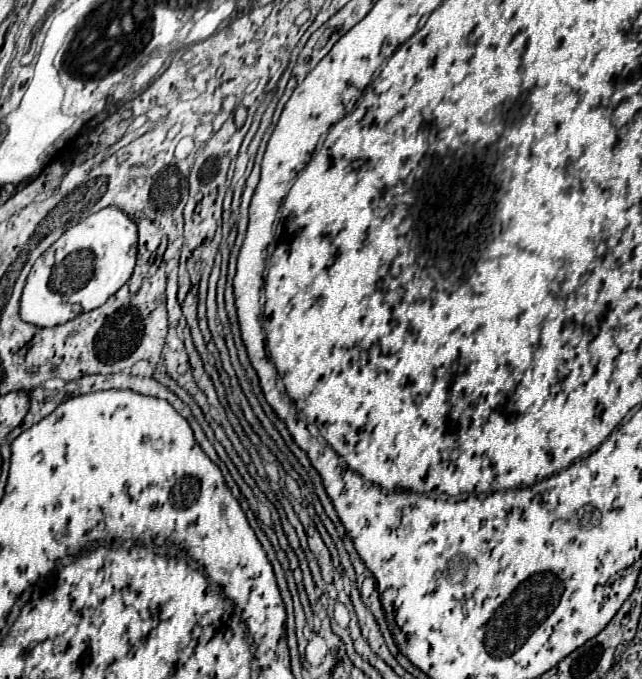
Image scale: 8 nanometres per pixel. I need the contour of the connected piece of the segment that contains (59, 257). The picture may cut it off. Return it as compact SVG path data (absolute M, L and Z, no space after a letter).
M105 207L63 233L33 265L23 295L21 319L37 327L55 327L101 307L133 273L137 257L137 225L117 207Z

